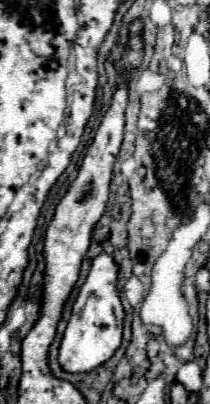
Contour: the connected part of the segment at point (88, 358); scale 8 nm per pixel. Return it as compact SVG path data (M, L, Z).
M99 254L91 262L91 270L73 304L69 324L59 346L59 364L67 372L89 372L107 362L121 346L123 306L117 292L117 264L109 254Z

